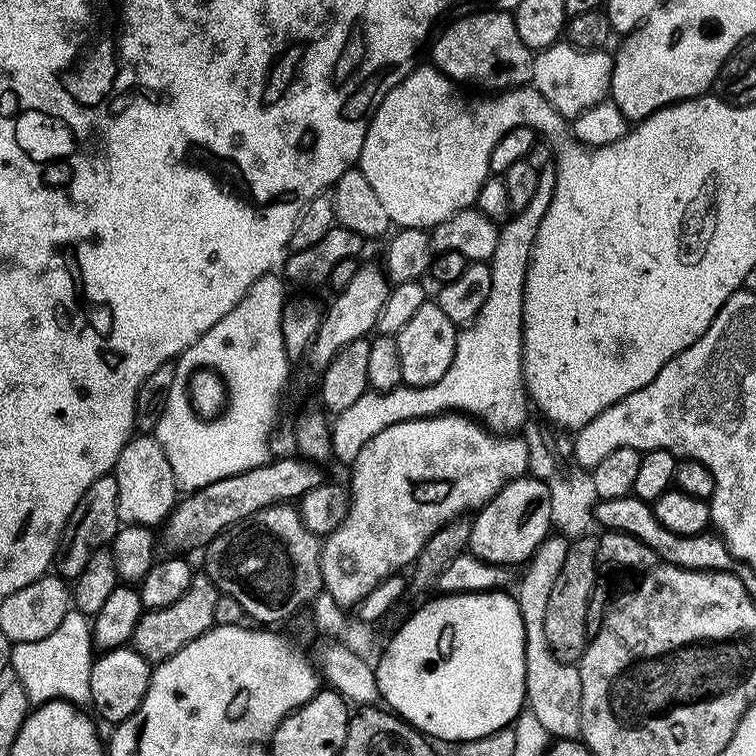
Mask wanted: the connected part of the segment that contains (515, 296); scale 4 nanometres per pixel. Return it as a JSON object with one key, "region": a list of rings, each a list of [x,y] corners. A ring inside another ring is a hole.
{"region":[[[541,190],[534,194],[526,210],[514,218],[500,233],[500,241],[490,261],[492,281],[490,298],[471,324],[456,337],[456,353],[446,382],[439,385],[440,400],[453,404],[453,409],[480,412],[479,419],[489,429],[516,434],[528,416],[530,401],[524,386],[524,276],[532,243],[536,241],[536,225],[543,222],[552,207],[552,193]]]}

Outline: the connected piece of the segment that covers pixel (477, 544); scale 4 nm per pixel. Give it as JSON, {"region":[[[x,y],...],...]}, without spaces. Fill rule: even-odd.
{"region":[[[525,474],[519,480],[512,480],[504,488],[498,490],[494,498],[490,498],[484,507],[471,517],[472,529],[468,539],[467,551],[477,560],[497,566],[513,566],[512,564],[527,565],[538,546],[553,531],[551,520],[551,490],[549,485],[531,474]]]}

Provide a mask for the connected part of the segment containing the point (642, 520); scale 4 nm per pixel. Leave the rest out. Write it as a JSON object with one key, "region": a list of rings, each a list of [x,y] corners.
{"region":[[[629,494],[622,498],[610,498],[609,500],[600,500],[594,509],[594,520],[597,525],[601,524],[601,529],[609,532],[625,532],[650,546],[656,552],[657,557],[664,562],[675,562],[680,568],[694,568],[697,570],[716,570],[721,567],[720,560],[731,559],[733,557],[731,550],[727,548],[719,535],[705,530],[699,536],[679,536],[663,528],[658,523],[656,517],[652,514],[652,505],[647,500],[641,500],[635,494]]]}

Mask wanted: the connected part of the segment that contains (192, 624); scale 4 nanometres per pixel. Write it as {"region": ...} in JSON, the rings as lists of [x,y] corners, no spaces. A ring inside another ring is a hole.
{"region":[[[196,574],[192,577],[190,590],[174,602],[174,606],[154,608],[145,611],[140,617],[138,626],[134,626],[134,634],[130,641],[131,647],[143,654],[149,662],[159,662],[178,654],[182,646],[194,642],[202,634],[206,634],[217,623],[215,618],[215,606],[218,599],[216,587],[207,574]]]}

